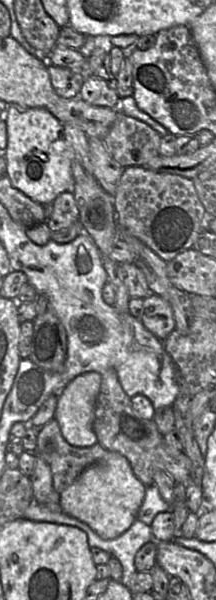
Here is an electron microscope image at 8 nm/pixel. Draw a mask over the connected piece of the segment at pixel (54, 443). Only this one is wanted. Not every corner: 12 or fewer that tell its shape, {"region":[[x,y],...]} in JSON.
{"region":[[56,419],[37,432],[36,456],[62,493],[106,457],[99,443],[70,445]]}

